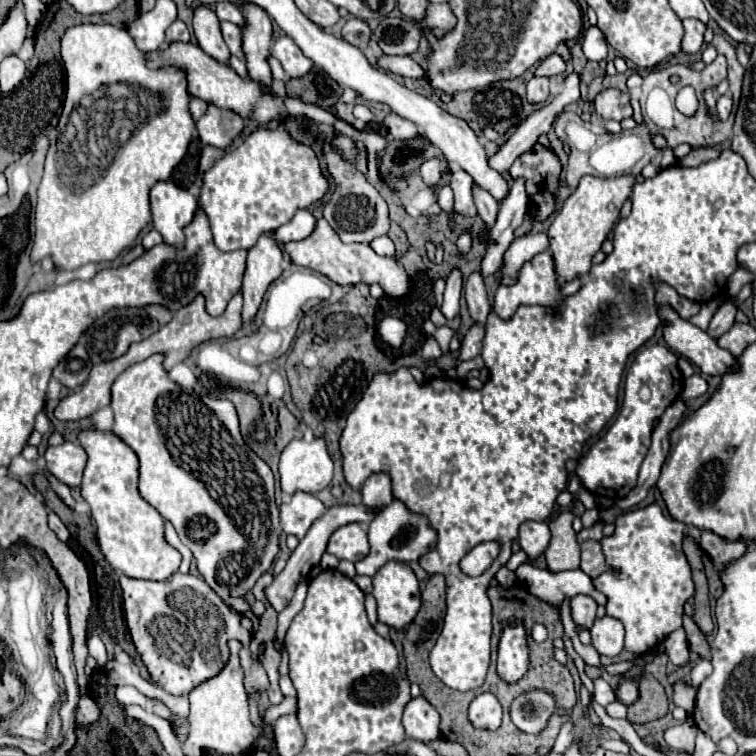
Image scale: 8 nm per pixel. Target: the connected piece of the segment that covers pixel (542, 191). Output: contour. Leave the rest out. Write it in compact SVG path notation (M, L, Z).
M535 142L531 150L521 154L509 168L513 180L525 178L533 222L543 222L551 214L555 214L561 170L563 164L557 152L539 142Z

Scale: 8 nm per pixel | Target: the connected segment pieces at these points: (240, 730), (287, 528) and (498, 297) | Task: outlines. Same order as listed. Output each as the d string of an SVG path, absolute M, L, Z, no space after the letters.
M229 640L229 660L225 668L195 686L189 692L189 702L191 702L191 714L189 714L189 738L187 744L197 750L207 750L207 752L217 752L217 754L243 754L249 752L255 746L257 740L257 730L251 722L249 714L249 702L247 702L247 690L243 684L245 672L241 668L239 660L239 650L243 644L239 640Z
M295 492L289 502L279 506L281 528L285 534L293 534L299 540L309 532L315 520L319 520L327 508L315 494Z
M541 252L521 266L515 284L497 286L493 310L501 318L509 318L523 304L555 306L559 300L561 296L553 272L553 258L549 252Z

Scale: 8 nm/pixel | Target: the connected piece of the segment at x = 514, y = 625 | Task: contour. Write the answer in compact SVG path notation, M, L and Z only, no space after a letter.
M511 622L501 636L499 642L499 658L497 658L497 674L505 682L517 682L529 668L527 662L527 642L525 628L519 622Z

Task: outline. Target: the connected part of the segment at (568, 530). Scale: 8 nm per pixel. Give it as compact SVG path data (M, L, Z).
M561 512L555 520L549 522L553 538L545 552L545 560L551 572L579 568L579 542L575 538L571 522L573 522L571 512Z

